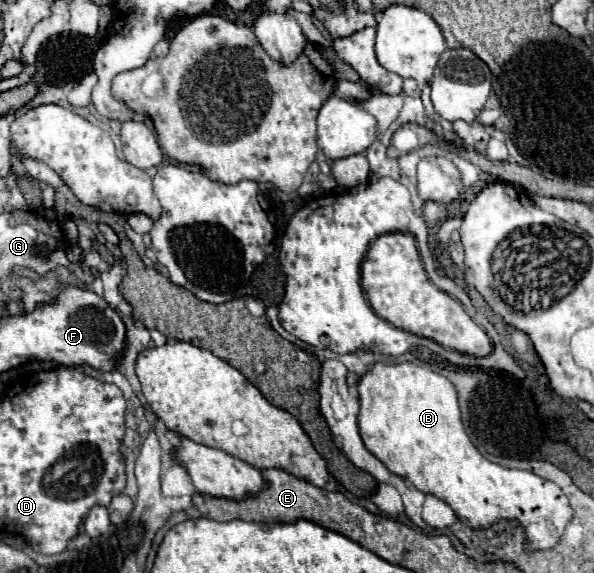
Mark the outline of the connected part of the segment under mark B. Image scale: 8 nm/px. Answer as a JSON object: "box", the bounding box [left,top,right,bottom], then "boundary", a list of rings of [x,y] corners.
{"box":[358,362,574,552],"boundary":[[[402,362],[396,366],[386,364],[374,364],[368,374],[360,378],[358,384],[360,392],[360,414],[358,414],[358,428],[360,436],[366,444],[366,448],[380,460],[384,466],[410,480],[418,490],[424,494],[432,494],[440,500],[444,500],[460,518],[460,522],[468,524],[474,530],[490,528],[492,524],[500,520],[518,520],[524,526],[526,552],[534,550],[548,550],[556,546],[564,534],[566,524],[574,518],[574,510],[566,498],[566,494],[560,490],[558,484],[544,480],[528,470],[512,470],[504,468],[500,464],[488,462],[472,444],[468,438],[462,418],[460,418],[460,406],[458,406],[458,394],[454,384],[418,364]]]}

